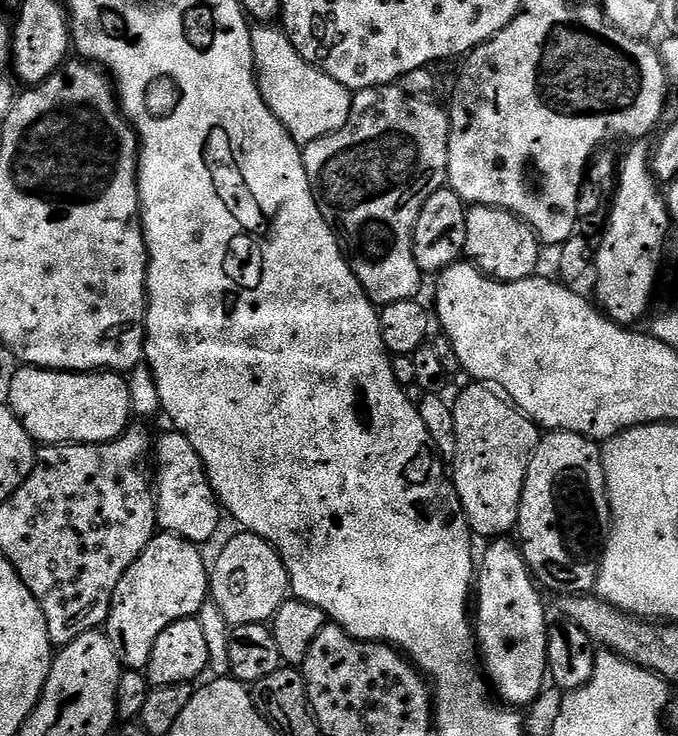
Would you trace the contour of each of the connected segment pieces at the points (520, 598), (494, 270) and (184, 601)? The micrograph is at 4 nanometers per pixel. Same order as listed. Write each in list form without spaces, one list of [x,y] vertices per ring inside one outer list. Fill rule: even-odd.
[[[496,538],[489,544],[492,545],[485,550],[484,557],[479,557],[478,575],[474,580],[474,635],[478,656],[495,695],[505,705],[531,706],[546,688],[549,679],[550,619],[544,613],[541,589],[524,561],[517,541]]]
[[[484,204],[468,208],[464,250],[467,259],[484,275],[503,280],[505,284],[535,276],[539,269],[536,267],[540,264],[540,248],[542,241],[535,230],[525,220],[519,220],[513,212],[507,212],[505,208],[487,208]]]
[[[157,534],[142,550],[142,554],[122,574],[122,582],[118,582],[118,590],[114,590],[114,598],[110,606],[110,614],[106,621],[106,631],[114,646],[114,654],[121,665],[128,670],[144,670],[148,667],[148,659],[154,650],[154,642],[158,642],[158,634],[179,620],[190,620],[199,617],[204,604],[210,600],[210,568],[204,565],[204,556],[197,545],[180,536]]]

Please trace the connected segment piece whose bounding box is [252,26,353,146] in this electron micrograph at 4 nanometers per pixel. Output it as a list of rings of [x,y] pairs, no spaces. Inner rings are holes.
[[[276,26],[252,28],[252,53],[256,63],[256,81],[266,106],[286,126],[298,145],[309,144],[326,134],[334,134],[346,126],[352,109],[353,93],[334,82],[316,65],[306,62],[284,31]]]

